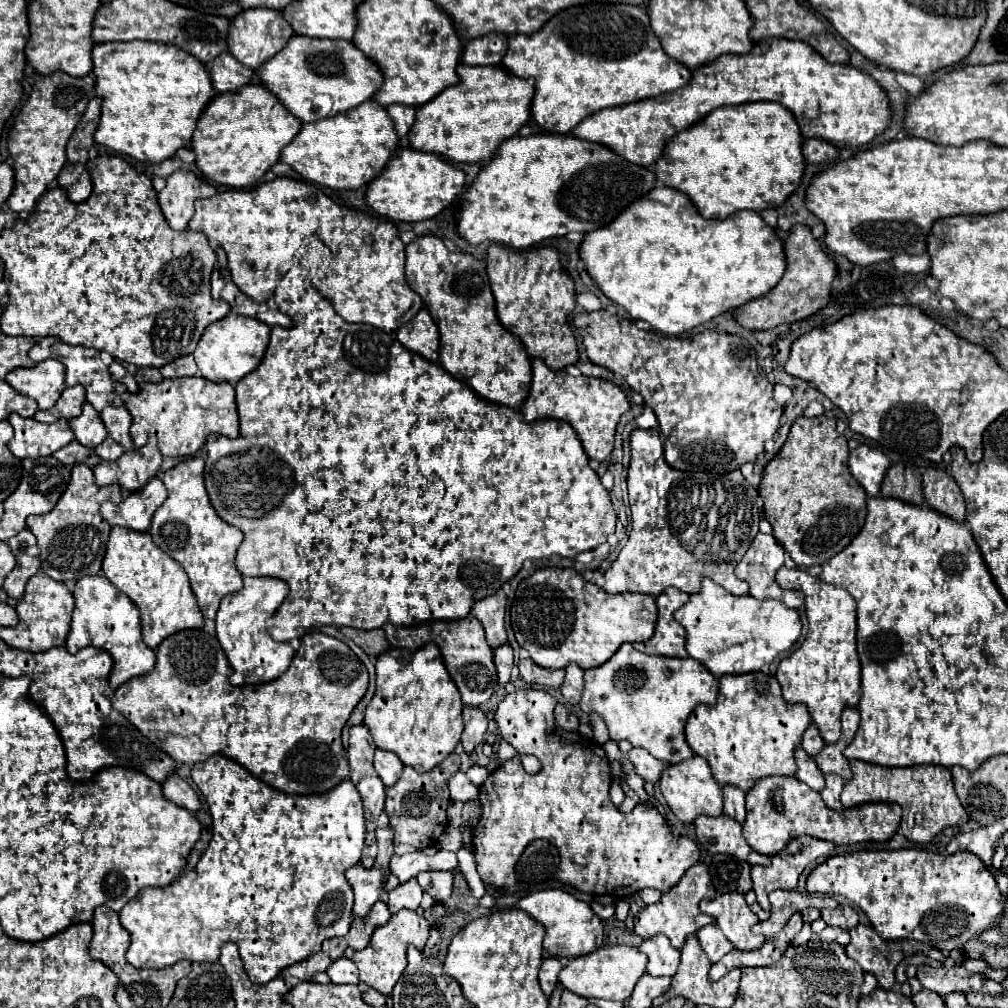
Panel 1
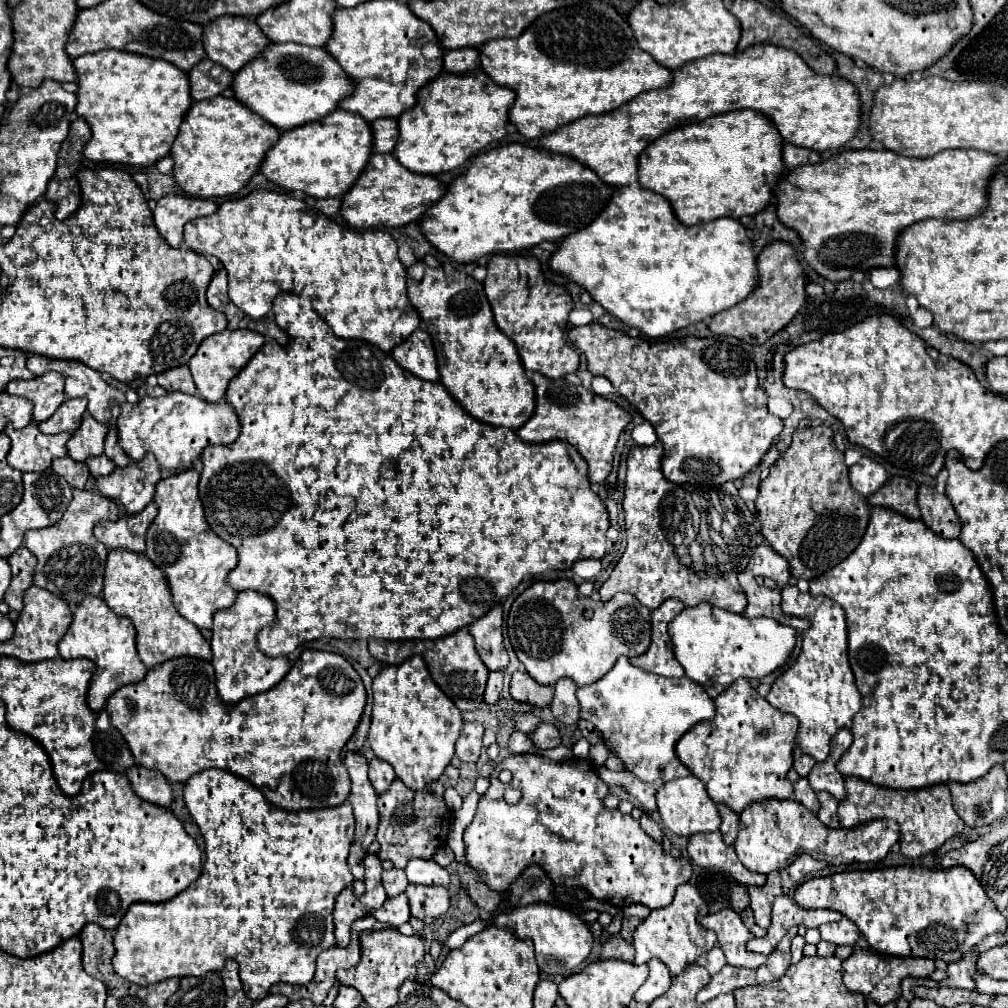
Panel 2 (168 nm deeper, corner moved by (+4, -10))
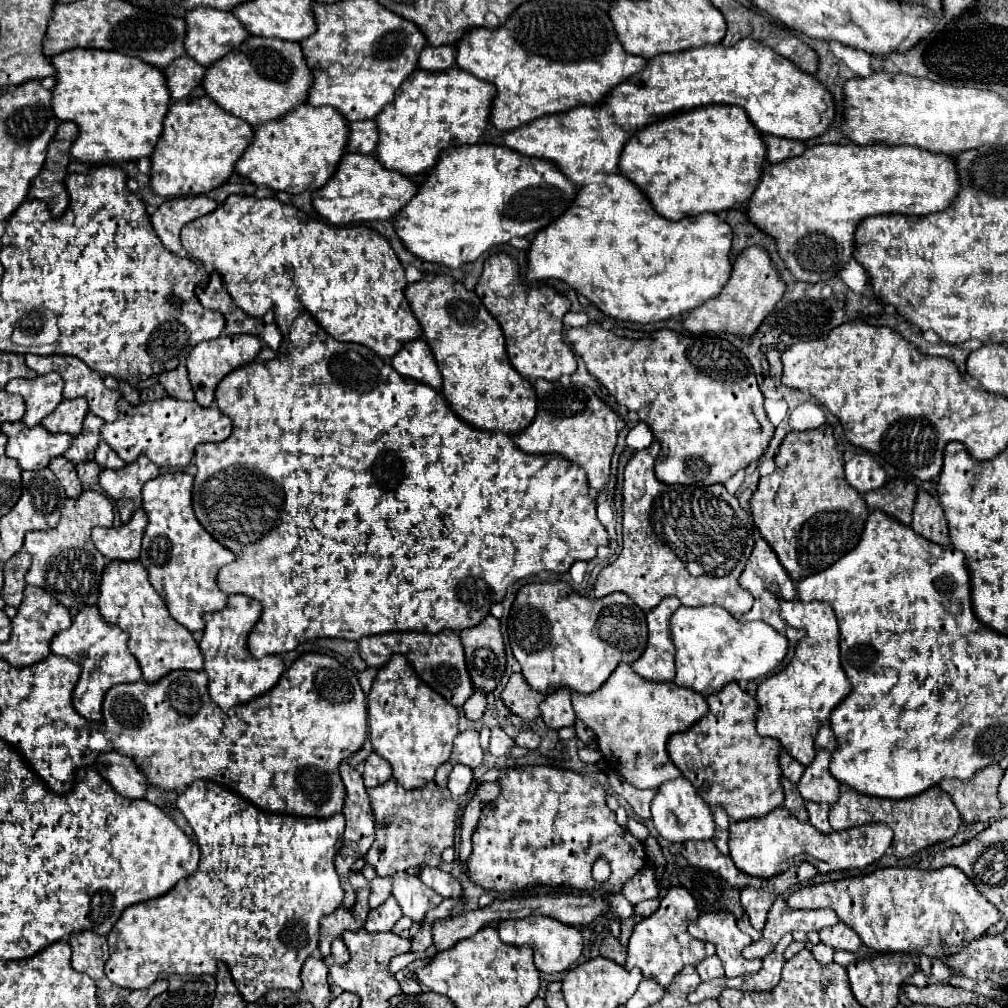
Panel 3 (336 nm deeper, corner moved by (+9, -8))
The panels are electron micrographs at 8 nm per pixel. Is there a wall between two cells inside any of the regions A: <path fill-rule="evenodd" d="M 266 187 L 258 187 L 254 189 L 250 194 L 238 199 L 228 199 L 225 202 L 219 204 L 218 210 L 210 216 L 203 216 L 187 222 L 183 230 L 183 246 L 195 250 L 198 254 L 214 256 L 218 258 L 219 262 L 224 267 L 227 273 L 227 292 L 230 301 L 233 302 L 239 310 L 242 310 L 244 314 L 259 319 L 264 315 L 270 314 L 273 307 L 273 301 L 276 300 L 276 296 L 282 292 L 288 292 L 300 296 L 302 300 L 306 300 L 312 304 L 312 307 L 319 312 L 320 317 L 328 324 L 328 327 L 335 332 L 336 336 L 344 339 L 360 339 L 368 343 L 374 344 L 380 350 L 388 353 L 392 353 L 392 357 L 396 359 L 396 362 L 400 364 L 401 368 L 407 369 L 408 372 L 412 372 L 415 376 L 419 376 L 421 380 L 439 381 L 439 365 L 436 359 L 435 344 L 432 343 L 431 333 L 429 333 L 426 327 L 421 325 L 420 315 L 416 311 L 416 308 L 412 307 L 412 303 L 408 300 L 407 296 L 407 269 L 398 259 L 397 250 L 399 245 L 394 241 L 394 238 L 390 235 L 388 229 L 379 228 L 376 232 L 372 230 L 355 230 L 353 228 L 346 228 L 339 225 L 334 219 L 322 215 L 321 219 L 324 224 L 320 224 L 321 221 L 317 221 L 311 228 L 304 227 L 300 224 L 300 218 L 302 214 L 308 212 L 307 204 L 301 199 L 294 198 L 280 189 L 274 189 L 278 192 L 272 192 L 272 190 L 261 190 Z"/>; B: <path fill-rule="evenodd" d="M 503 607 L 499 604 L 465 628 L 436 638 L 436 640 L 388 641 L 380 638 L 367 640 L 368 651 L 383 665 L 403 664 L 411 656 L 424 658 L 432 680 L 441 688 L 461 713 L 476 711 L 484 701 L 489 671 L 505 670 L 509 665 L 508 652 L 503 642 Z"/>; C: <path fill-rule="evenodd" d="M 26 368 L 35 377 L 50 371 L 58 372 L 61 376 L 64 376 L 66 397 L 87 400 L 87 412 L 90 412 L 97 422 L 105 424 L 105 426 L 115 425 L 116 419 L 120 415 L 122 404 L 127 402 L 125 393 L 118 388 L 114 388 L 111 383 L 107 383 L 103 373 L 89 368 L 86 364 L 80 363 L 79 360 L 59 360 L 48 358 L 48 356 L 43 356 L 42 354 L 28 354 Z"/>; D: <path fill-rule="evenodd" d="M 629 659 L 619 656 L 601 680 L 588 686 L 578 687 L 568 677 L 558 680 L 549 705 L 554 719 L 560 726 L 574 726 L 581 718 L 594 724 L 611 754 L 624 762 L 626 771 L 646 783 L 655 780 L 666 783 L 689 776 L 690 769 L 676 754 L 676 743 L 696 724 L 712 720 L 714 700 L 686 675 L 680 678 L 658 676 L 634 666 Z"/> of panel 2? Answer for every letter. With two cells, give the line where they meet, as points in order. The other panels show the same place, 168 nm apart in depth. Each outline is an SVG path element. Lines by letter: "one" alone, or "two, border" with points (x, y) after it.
A: two, border (421, 326), (398, 343), (391, 352)
B: two, border (468, 627), (475, 650), (482, 663), (489, 670)
C: one
D: two, border (578, 687), (575, 691), (575, 696), (579, 705), (578, 715), (580, 718)

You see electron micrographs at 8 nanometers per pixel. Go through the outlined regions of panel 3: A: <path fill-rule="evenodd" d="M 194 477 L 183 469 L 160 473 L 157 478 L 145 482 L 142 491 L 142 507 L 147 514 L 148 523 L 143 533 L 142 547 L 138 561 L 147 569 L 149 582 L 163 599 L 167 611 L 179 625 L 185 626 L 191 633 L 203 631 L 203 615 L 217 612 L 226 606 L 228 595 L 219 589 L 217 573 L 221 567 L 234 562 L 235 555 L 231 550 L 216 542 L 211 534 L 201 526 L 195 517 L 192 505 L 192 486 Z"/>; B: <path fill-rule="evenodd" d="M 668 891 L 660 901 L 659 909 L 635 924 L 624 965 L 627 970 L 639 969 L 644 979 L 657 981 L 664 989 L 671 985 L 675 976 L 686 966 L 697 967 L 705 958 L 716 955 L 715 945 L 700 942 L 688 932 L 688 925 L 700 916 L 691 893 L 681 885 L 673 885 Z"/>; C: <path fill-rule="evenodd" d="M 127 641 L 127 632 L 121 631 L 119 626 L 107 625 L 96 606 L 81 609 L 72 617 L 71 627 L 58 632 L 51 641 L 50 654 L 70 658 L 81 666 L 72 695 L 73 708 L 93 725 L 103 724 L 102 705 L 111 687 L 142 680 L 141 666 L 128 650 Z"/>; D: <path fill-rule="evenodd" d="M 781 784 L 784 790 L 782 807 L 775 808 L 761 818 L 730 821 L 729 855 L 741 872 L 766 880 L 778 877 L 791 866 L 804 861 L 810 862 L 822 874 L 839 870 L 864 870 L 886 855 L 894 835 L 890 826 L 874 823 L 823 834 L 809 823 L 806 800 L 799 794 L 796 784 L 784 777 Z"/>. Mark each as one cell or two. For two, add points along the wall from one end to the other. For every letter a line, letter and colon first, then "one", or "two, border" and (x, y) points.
A: one
B: one
C: one
D: two, border (783, 807), (788, 809), (801, 822), (808, 821)

